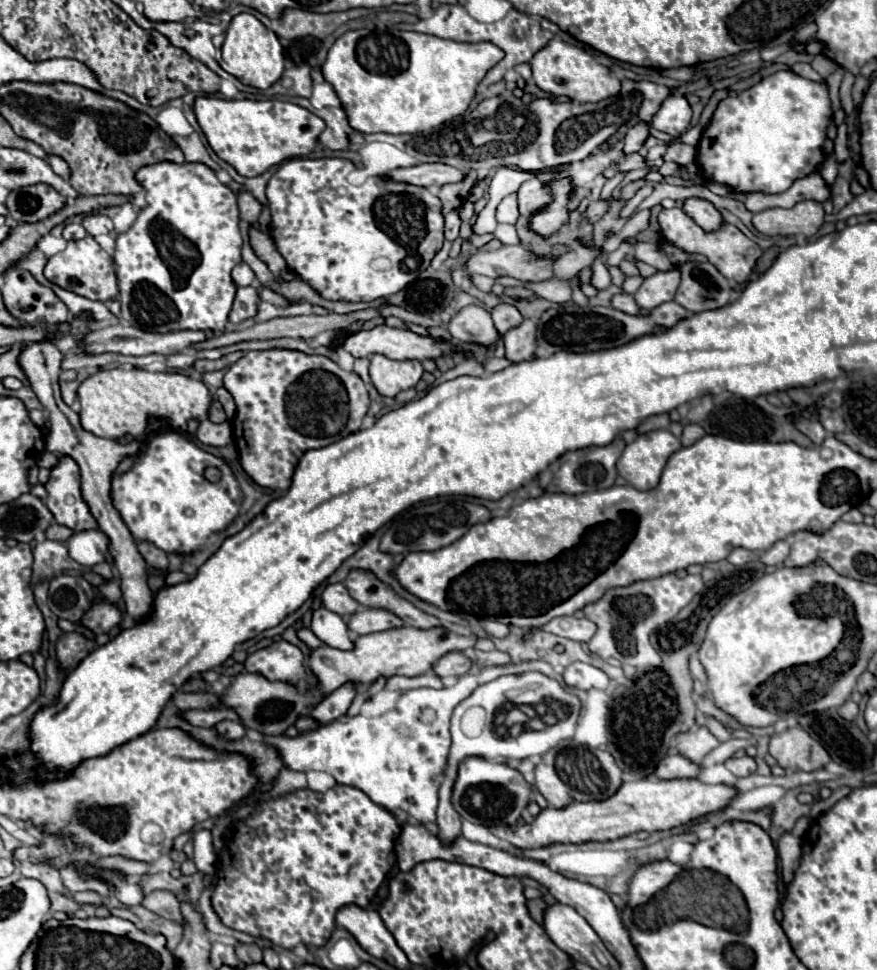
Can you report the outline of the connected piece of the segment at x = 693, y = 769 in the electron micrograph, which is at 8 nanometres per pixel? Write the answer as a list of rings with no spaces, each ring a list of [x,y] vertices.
[[[667,755],[655,769],[655,777],[661,777],[661,779],[699,777],[699,773],[701,773],[701,767],[683,755]]]

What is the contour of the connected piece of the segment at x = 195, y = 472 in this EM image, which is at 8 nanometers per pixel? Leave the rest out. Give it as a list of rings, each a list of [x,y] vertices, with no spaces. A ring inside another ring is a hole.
[[[169,431],[149,439],[145,447],[139,451],[139,455],[135,457],[133,467],[127,473],[123,475],[113,473],[111,501],[135,541],[151,541],[155,547],[163,551],[175,551],[175,555],[183,555],[187,559],[197,551],[201,551],[213,533],[223,531],[239,515],[243,503],[243,491],[237,475],[223,459],[203,451],[193,441],[189,441],[183,433]],[[207,467],[217,467],[221,471],[221,479],[217,483],[205,479],[203,473]]]

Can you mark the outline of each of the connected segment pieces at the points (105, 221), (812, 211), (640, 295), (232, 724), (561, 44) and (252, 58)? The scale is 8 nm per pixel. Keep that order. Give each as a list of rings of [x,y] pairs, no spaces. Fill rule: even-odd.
[[[87,215],[83,219],[83,227],[89,235],[101,235],[101,233],[111,233],[113,231],[113,223],[107,215]]]
[[[801,201],[791,209],[765,209],[753,215],[753,227],[763,235],[805,235],[811,237],[823,225],[823,205]]]
[[[671,269],[671,271],[659,271],[655,273],[653,277],[647,277],[639,291],[633,295],[637,305],[645,311],[651,311],[655,309],[657,305],[661,303],[667,303],[667,301],[673,301],[673,295],[677,291],[677,285],[679,285],[679,271],[677,269]]]
[[[221,721],[215,725],[215,729],[227,741],[237,741],[237,739],[245,737],[245,729],[239,721]]]
[[[551,39],[549,45],[545,45],[545,49],[539,49],[533,55],[529,65],[533,71],[533,81],[541,91],[551,95],[563,95],[581,103],[587,103],[587,101],[595,103],[595,101],[613,97],[619,93],[619,87],[621,87],[619,79],[607,67],[599,65],[591,55],[587,55],[579,47],[569,45],[561,39]]]
[[[239,13],[229,23],[225,43],[221,47],[219,64],[227,73],[235,75],[243,85],[267,89],[283,73],[283,47],[277,35],[271,29],[267,29],[255,15]]]

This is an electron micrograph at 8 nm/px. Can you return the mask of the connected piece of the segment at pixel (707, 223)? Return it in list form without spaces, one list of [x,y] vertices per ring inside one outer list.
[[[687,199],[685,205],[683,205],[683,211],[689,217],[693,217],[697,221],[697,225],[701,225],[705,231],[715,231],[723,223],[719,211],[703,199]]]

